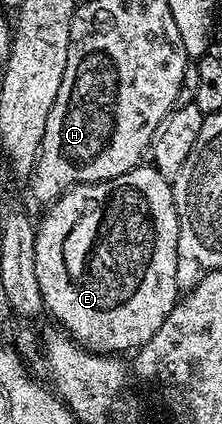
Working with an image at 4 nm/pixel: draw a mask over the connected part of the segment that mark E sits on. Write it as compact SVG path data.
M138 165L132 167L127 173L123 173L114 179L108 179L102 183L79 183L69 191L62 193L60 197L48 204L45 216L41 223L36 224L37 240L35 241L35 274L39 276L39 293L43 293L45 311L53 314L58 319L60 326L68 334L73 336L75 342L86 347L88 351L98 353L125 353L139 349L155 333L159 333L159 325L167 321L171 309L179 302L179 288L177 285L177 246L179 245L179 221L177 210L173 200L173 189L170 180L159 174L152 165Z

